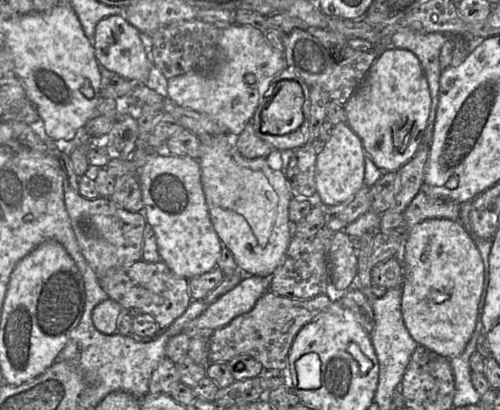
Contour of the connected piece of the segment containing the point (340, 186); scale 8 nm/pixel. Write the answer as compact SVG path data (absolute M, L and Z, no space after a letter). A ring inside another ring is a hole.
M339 123L333 126L327 142L321 143L317 139L313 144L318 148L314 202L335 206L350 200L364 186L365 158L361 139L347 123Z

